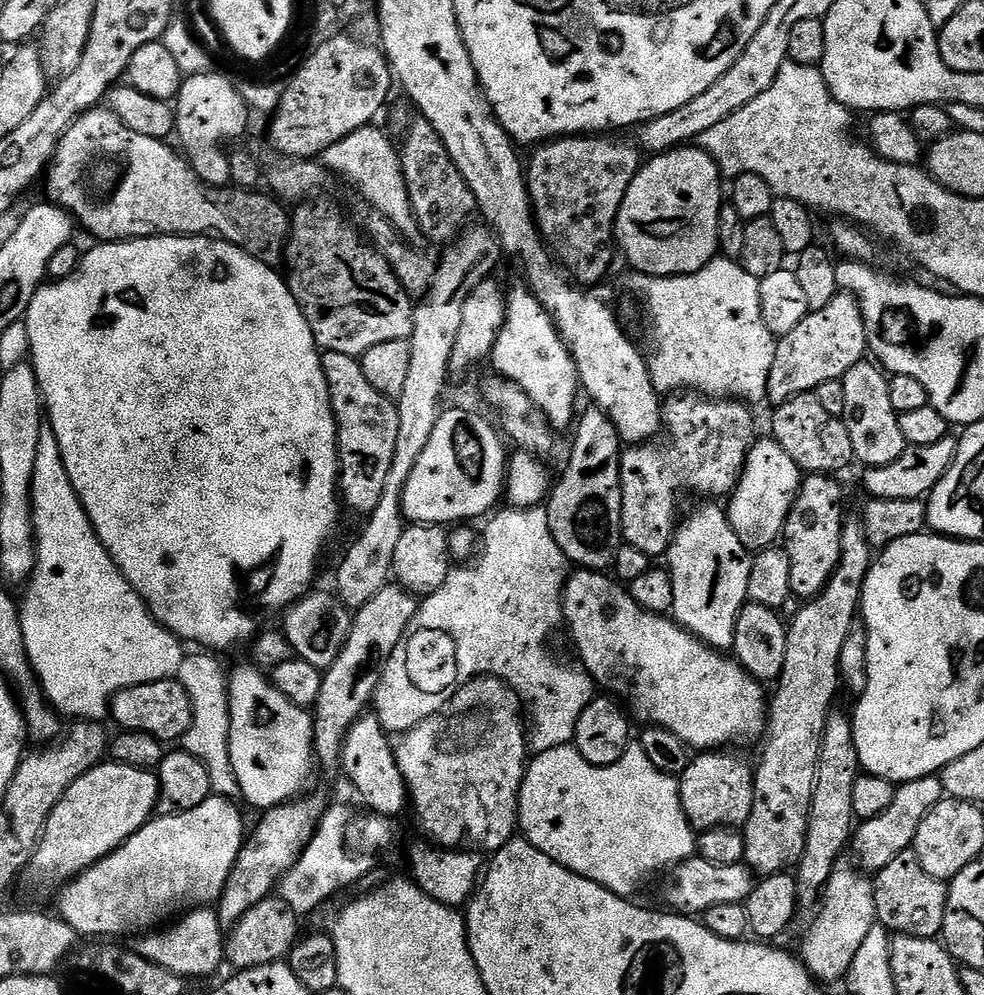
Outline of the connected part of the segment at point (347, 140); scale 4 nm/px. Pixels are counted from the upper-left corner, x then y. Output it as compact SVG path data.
M376 127L359 128L352 134L346 134L344 138L325 149L322 153L322 163L329 173L337 172L338 175L345 176L360 191L361 198L369 204L367 207L387 218L394 226L394 230L398 230L405 240L419 241L421 239L420 227L414 218L414 210L410 206L410 194L406 190L406 178L402 174L402 162L397 145L395 143L392 145L391 138L382 129Z

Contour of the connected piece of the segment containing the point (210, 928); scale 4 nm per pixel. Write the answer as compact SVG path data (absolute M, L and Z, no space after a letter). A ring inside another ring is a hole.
M205 906L185 911L177 920L180 921L169 928L161 927L141 935L137 939L141 940L134 944L134 951L142 958L154 962L157 969L165 968L185 978L214 975L220 964L225 963L226 928L221 924L219 915L211 907Z

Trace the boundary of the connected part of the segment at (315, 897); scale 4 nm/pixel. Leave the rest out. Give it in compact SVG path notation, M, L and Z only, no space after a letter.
M344 804L327 805L316 833L306 850L300 855L300 860L286 873L278 885L279 899L285 900L297 914L312 912L320 908L339 888L348 888L356 884L368 871L372 864L367 855L357 854L348 847L348 828L352 825L354 812Z

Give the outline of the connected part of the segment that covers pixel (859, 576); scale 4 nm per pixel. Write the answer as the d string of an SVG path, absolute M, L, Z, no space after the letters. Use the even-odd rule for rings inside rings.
M845 523L842 530L842 550L840 561L828 584L819 596L812 597L796 612L796 621L788 624L786 638L786 662L782 674L775 685L776 693L771 693L770 707L766 724L766 739L763 741L764 753L760 756L760 765L754 768L754 810L745 822L742 835L742 860L761 877L772 876L776 872L788 872L799 864L802 850L806 846L806 826L810 814L810 802L814 798L814 782L818 770L818 754L822 746L822 734L826 730L826 718L832 713L837 703L836 691L841 691L840 655L842 642L850 634L852 625L860 610L860 595L868 572L872 568L874 549L868 542L863 523Z

